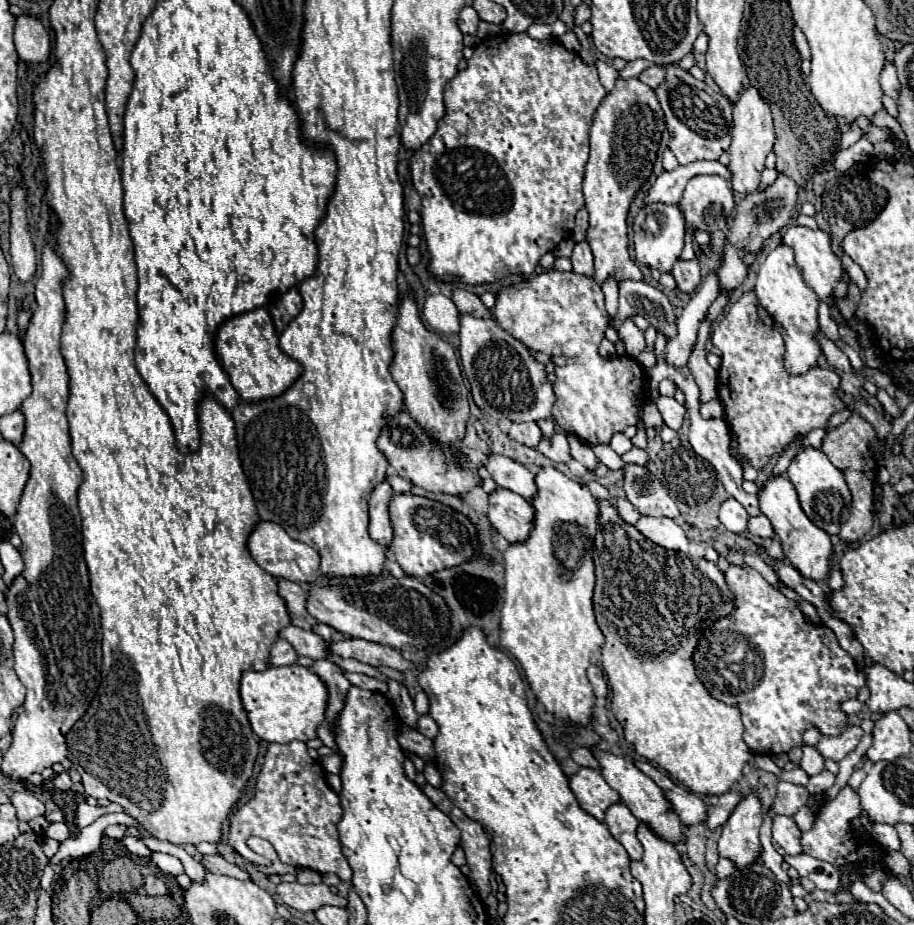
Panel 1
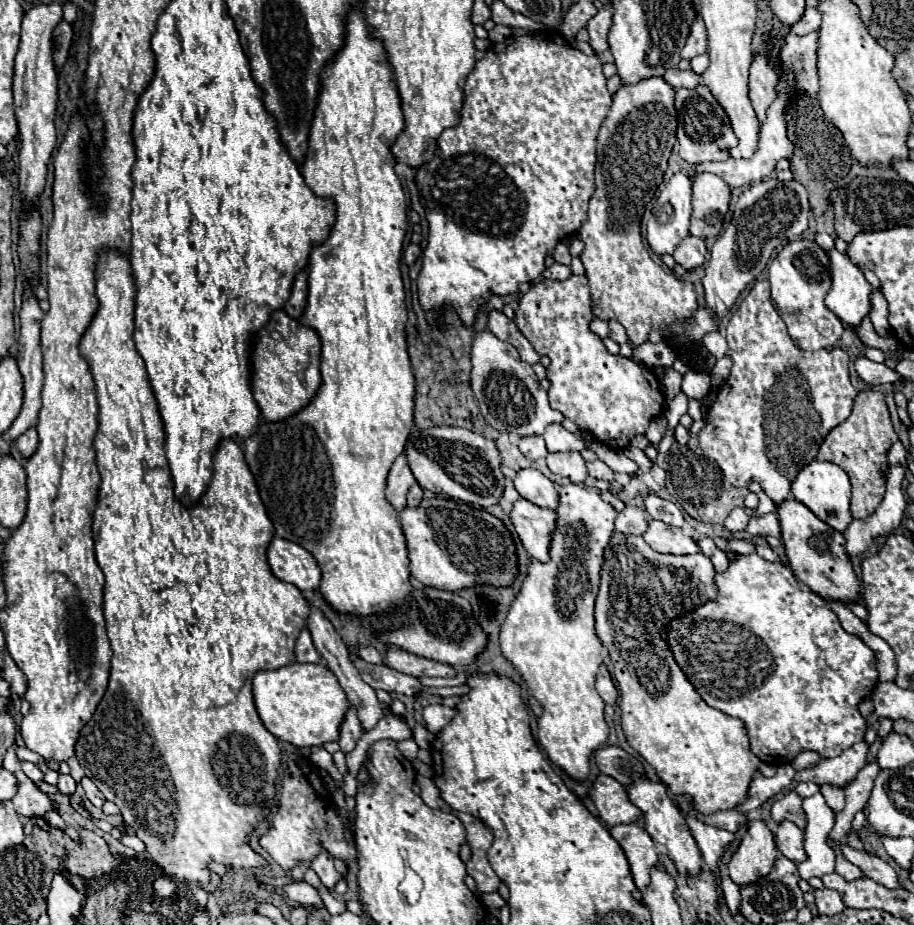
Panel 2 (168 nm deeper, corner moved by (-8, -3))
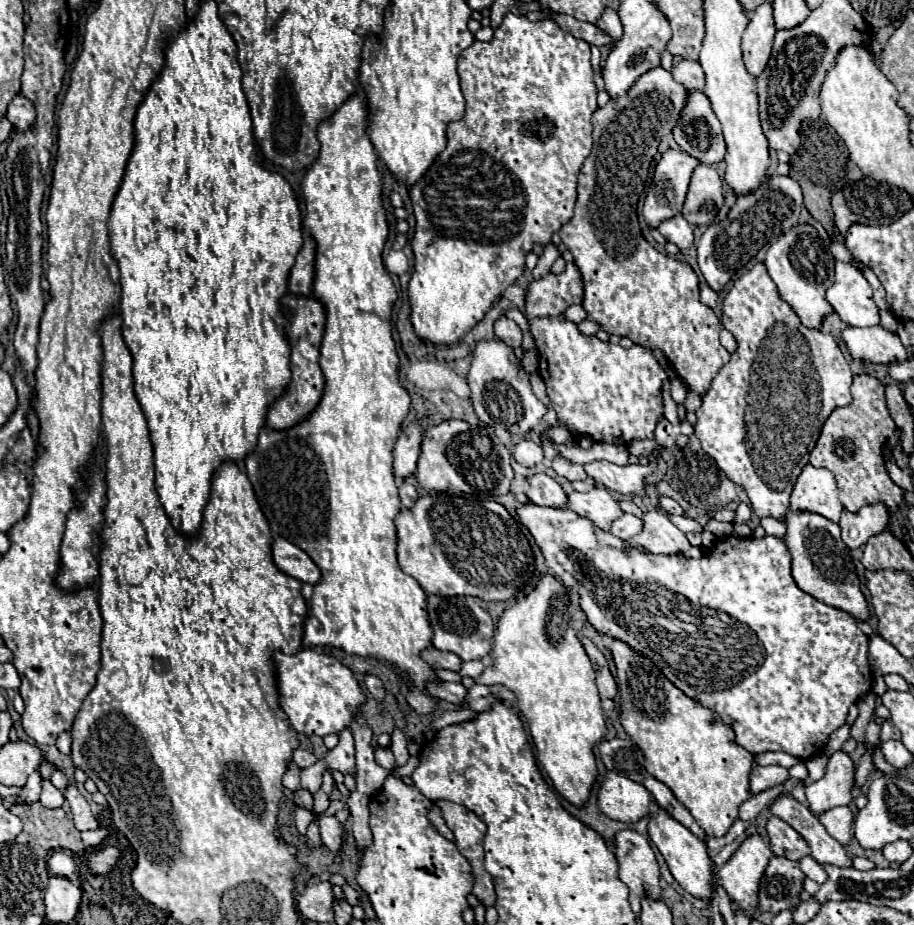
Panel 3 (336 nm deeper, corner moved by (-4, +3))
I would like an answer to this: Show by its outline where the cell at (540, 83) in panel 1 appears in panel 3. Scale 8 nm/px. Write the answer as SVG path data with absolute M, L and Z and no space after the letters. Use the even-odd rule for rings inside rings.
M506 14L504 22L496 28L494 38L490 42L474 42L466 48L458 58L458 74L460 86L466 98L466 114L458 122L448 124L448 144L444 152L438 156L436 164L428 168L428 172L412 186L410 198L416 216L416 230L412 238L412 252L414 252L414 270L408 282L408 298L410 298L410 322L416 336L430 344L444 344L452 346L462 336L466 336L490 310L492 302L516 282L516 278L524 272L524 258L538 242L542 246L550 244L554 232L558 232L574 214L576 204L576 182L578 170L584 164L584 158L590 154L592 148L592 114L596 112L596 86L594 86L594 72L590 66L590 44L586 40L574 38L572 34L564 32L554 20L538 20L530 22L526 16Z

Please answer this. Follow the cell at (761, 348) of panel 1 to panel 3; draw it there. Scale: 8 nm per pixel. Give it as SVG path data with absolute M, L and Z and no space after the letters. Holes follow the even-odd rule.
M758 262L750 272L742 274L742 276L734 282L734 286L730 288L730 292L726 294L726 298L724 298L722 324L724 324L724 328L728 328L728 330L736 336L738 350L732 354L730 362L726 362L726 364L720 368L720 372L718 372L716 378L712 380L710 390L704 394L702 404L700 404L700 408L696 410L696 418L698 418L698 420L696 420L696 426L694 426L694 436L700 440L702 450L704 450L708 456L712 456L712 458L716 460L716 464L724 470L724 474L726 474L732 482L740 484L740 486L746 490L746 494L748 494L748 498L750 498L750 508L754 510L756 516L760 516L760 518L770 516L770 518L776 518L776 520L784 522L784 520L786 520L786 514L790 512L790 492L792 492L792 486L794 486L796 478L800 476L802 468L808 464L808 456L810 456L810 452L812 452L812 448L814 448L814 444L816 444L816 440L818 440L818 436L820 436L820 430L822 430L824 420L830 416L830 412L832 412L834 408L838 408L838 406L848 406L848 404L852 402L852 396L850 396L852 370L850 370L850 366L848 366L848 362L846 362L842 350L838 348L838 342L836 342L830 334L826 334L826 332L822 332L822 330L806 328L806 326L800 322L800 318L796 316L796 312L778 296L776 284L772 282L772 278L768 278L766 266L764 266L762 262ZM750 398L752 398L754 402L758 400L758 404L752 404L752 406L758 406L758 408L752 408L752 410L758 410L758 416L754 416L754 418L758 420L758 440L750 440L750 456L748 456L746 408L750 408Z

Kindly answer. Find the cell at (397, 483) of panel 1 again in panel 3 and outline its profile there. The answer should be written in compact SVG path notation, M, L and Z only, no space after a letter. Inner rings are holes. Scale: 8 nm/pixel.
M400 484L400 500L402 500L402 506L404 508L412 508L414 502L418 500L418 492L412 484Z

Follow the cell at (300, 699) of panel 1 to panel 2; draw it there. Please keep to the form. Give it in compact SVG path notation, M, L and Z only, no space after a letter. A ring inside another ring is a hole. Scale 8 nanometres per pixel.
M292 662L272 672L256 672L252 686L258 716L266 730L278 740L290 742L298 748L314 748L338 740L340 722L348 710L348 698L330 668L322 664Z

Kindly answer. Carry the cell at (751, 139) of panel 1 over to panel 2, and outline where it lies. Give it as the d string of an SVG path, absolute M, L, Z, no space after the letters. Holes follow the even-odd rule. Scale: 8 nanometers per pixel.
M756 54L750 66L750 94L748 96L760 122L766 118L766 110L772 106L776 98L776 84L778 84L778 74L774 66L768 64L768 58L764 54Z

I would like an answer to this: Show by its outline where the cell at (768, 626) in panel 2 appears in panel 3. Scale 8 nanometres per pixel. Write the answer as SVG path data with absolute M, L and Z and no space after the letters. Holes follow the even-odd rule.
M524 504L522 508L518 508L518 516L520 516L522 524L534 536L536 544L540 546L550 572L556 574L564 582L564 586L570 592L570 600L580 604L580 608L584 610L588 622L596 628L596 632L606 634L614 640L622 640L636 654L646 656L688 698L714 710L720 716L720 720L734 730L736 742L752 754L780 750L780 752L786 752L790 756L796 756L800 760L808 760L812 756L818 756L826 748L830 734L836 732L844 724L848 708L854 702L858 702L858 698L866 696L872 688L872 672L870 672L870 664L868 664L868 638L858 628L856 620L850 614L812 598L810 594L802 592L796 586L796 582L790 574L790 552L788 552L784 540L778 536L764 536L764 538L726 536L722 540L716 540L716 548L710 554L704 554L702 558L696 560L696 558L684 558L682 554L654 556L654 554L642 552L636 546L632 546L630 542L620 540L620 538L612 536L610 532L600 530L594 522L578 516L572 510L542 508L536 504Z

